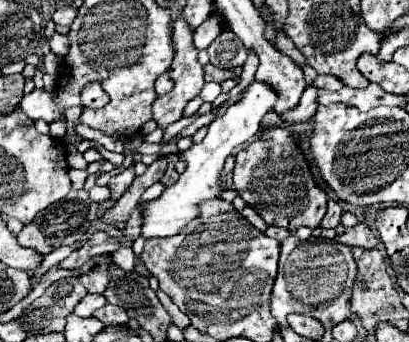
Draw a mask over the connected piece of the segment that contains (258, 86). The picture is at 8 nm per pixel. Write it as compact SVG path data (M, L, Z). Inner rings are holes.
M253 81L249 85L245 97L239 103L235 103L233 107L229 107L223 117L219 117L217 121L213 121L209 125L209 131L207 131L205 139L201 143L195 143L191 149L181 153L181 159L187 163L187 169L185 169L185 173L181 173L179 181L175 185L167 187L159 199L143 203L145 211L143 211L141 235L145 239L177 235L191 219L197 217L197 213L199 213L197 203L201 203L205 199L219 197L219 193L221 193L219 173L223 169L225 159L231 155L231 151L237 145L249 141L261 129L259 123L261 123L263 115L273 109L275 101L277 101L277 93L269 85L265 85L261 81Z

